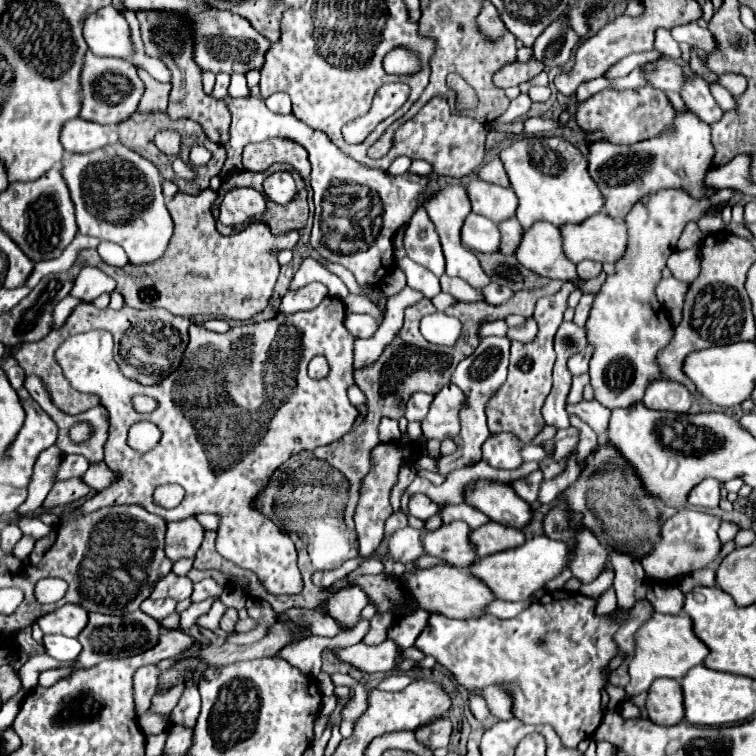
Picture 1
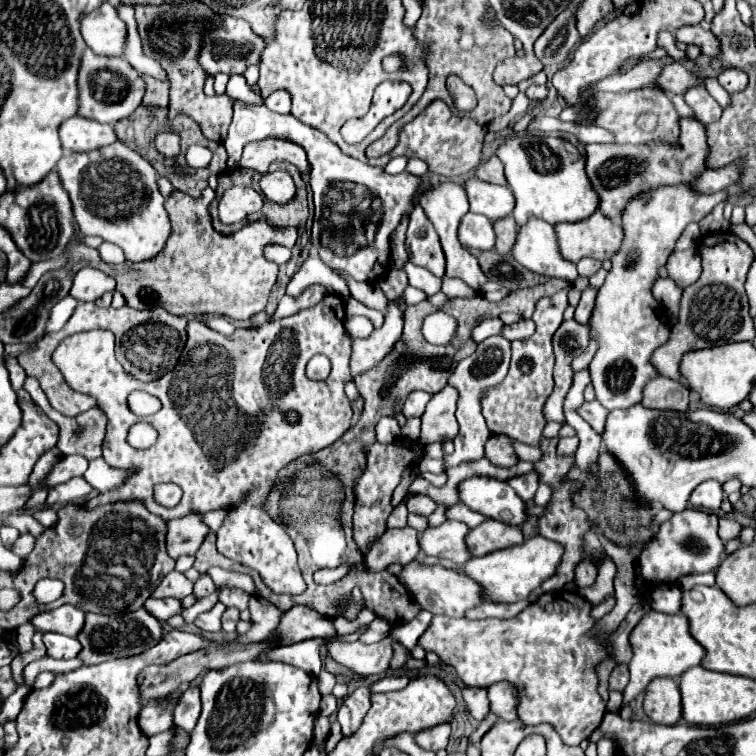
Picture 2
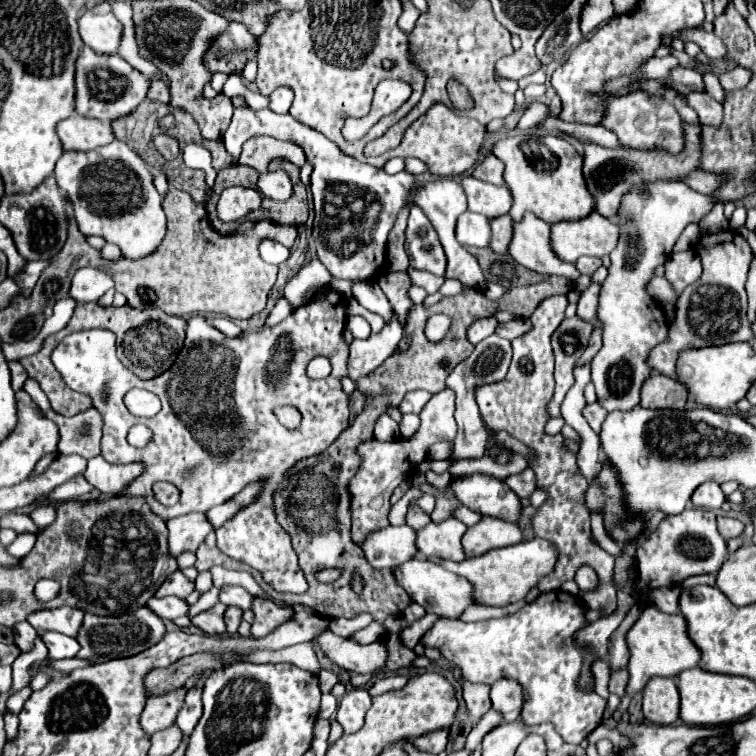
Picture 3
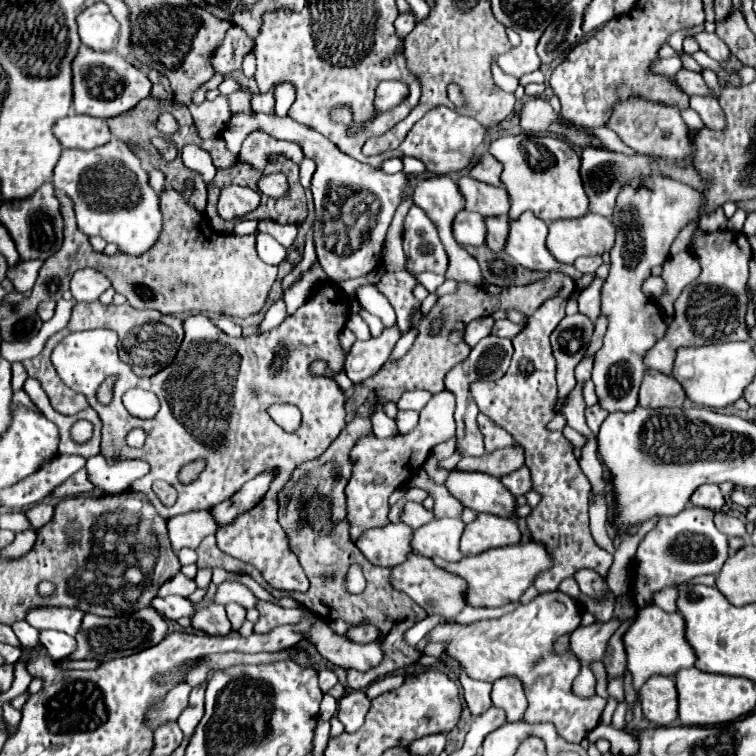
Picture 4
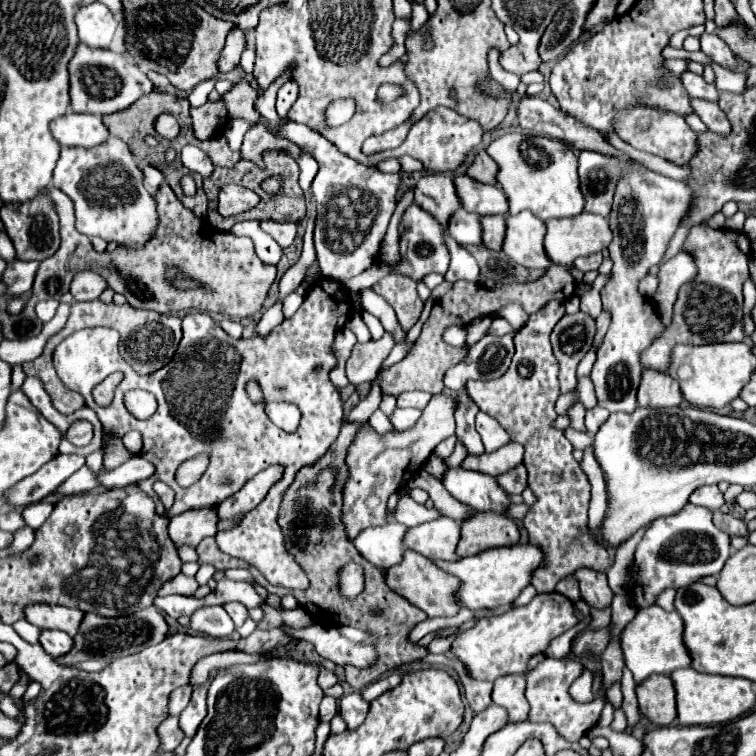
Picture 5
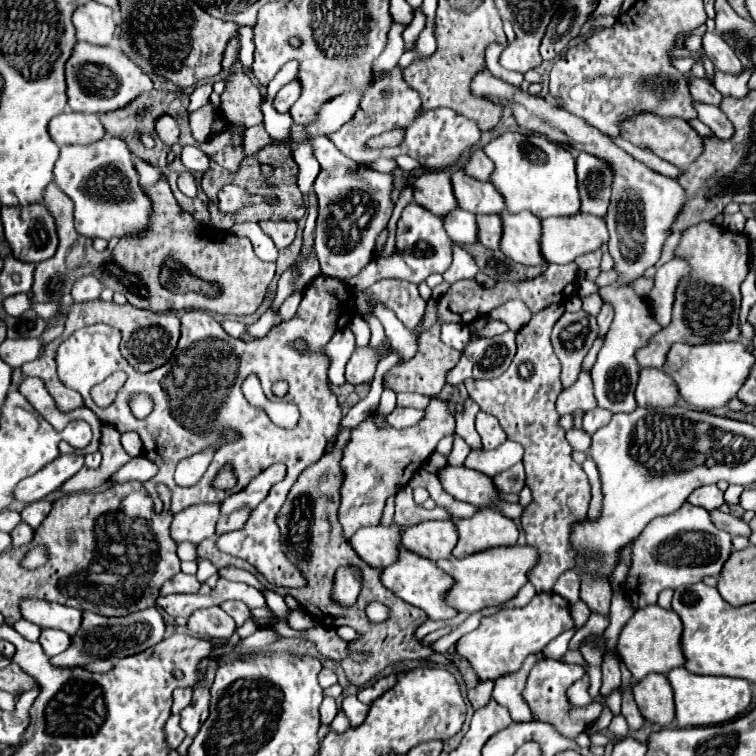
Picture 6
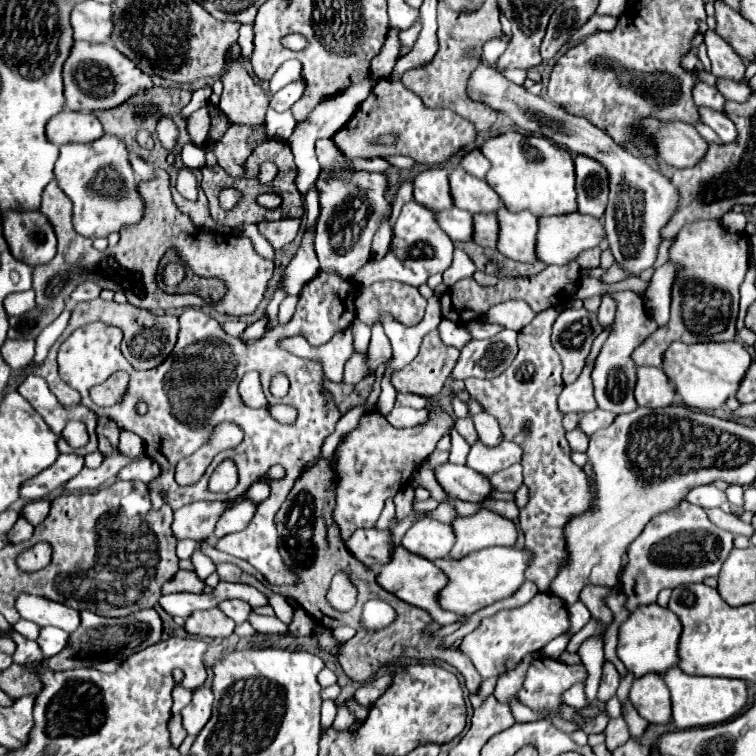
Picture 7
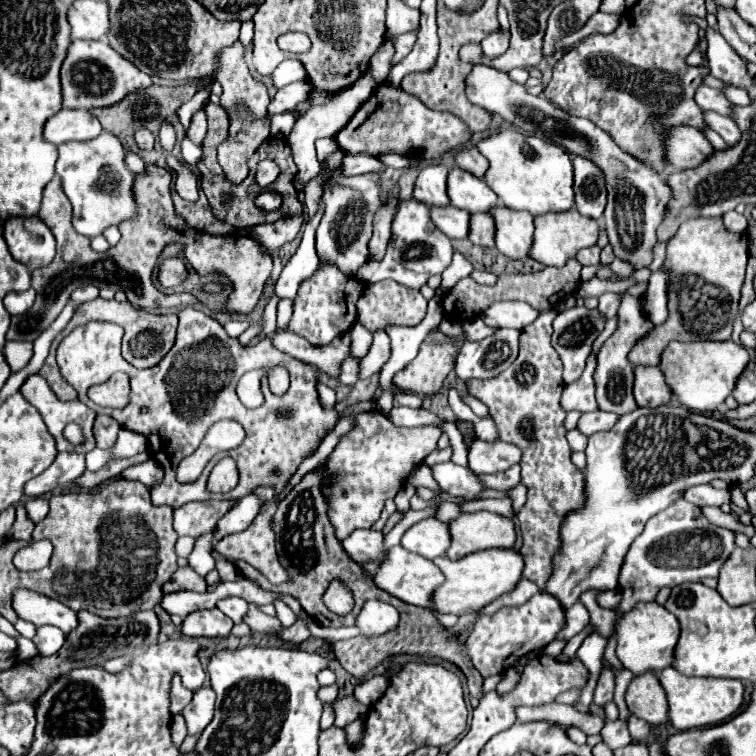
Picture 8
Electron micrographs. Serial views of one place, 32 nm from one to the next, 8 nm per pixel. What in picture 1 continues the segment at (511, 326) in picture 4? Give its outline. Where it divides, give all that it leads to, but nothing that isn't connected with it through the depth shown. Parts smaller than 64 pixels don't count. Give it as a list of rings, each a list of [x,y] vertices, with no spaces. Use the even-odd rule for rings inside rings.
[[[534,318],[526,320],[518,328],[510,328],[508,330],[508,338],[510,340],[520,340],[520,342],[532,342],[532,338],[536,338],[536,334],[538,334],[538,324],[536,324]]]

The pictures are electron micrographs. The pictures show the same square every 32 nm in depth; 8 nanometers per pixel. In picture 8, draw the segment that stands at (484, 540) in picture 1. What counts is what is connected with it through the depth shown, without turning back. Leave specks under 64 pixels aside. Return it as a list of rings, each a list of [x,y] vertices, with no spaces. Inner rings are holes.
[[[494,512],[462,514],[450,522],[452,546],[446,556],[466,556],[494,546],[514,546],[516,530],[510,518]]]

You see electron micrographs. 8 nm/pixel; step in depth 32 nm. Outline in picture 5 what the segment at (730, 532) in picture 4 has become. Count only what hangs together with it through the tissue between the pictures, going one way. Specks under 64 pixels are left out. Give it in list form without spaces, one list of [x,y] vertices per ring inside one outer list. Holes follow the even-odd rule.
[[[715,511],[712,520],[716,527],[730,534],[730,536],[732,536],[732,534],[736,534],[736,536],[748,536],[746,522],[730,516],[729,513]]]

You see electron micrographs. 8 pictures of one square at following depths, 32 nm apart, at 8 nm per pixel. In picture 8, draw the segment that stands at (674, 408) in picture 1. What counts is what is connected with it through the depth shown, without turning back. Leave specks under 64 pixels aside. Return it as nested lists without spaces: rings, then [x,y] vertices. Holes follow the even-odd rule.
[[[636,366],[634,398],[638,406],[664,406],[672,400],[672,390],[656,366]]]

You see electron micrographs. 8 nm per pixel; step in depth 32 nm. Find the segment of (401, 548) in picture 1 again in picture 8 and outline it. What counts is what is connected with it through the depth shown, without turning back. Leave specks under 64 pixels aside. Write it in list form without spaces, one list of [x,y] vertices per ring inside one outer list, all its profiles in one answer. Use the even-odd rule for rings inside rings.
[[[356,530],[342,542],[342,546],[348,552],[348,556],[358,558],[360,564],[366,564],[370,560],[376,560],[380,564],[386,556],[384,532],[376,530]]]

